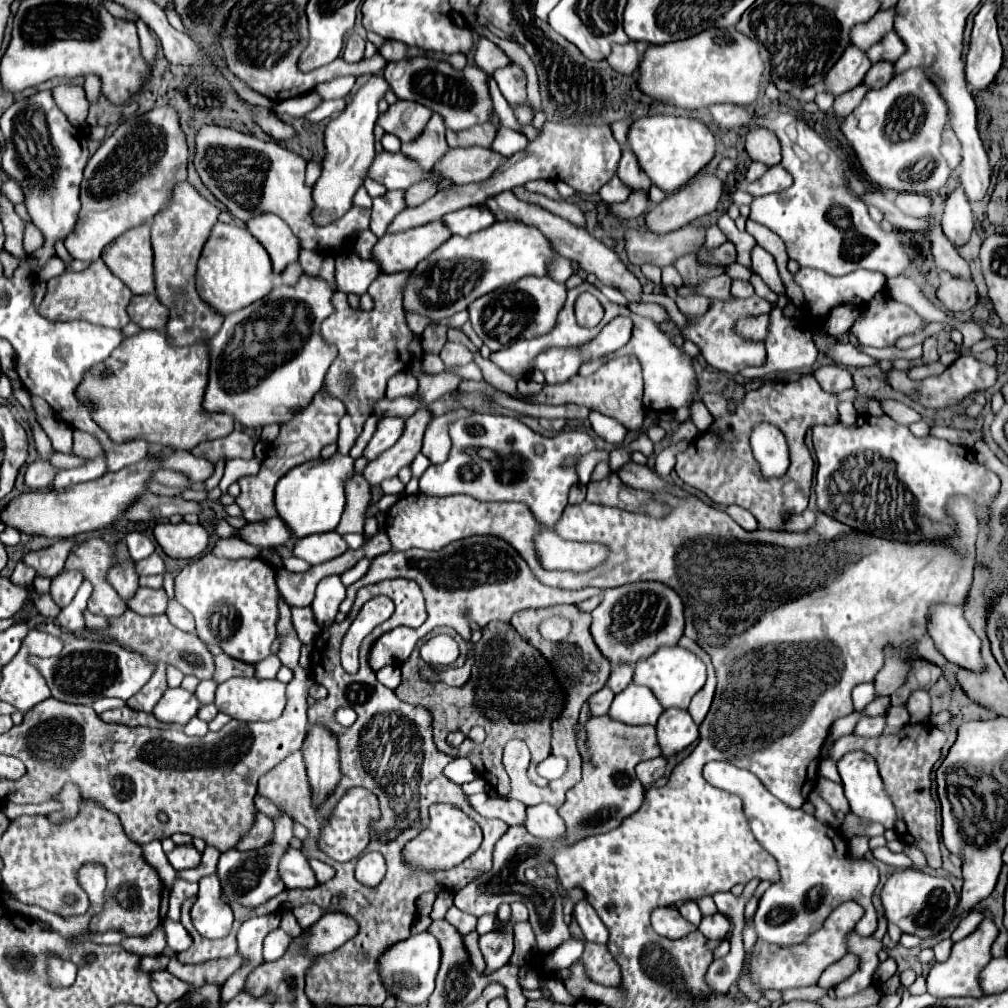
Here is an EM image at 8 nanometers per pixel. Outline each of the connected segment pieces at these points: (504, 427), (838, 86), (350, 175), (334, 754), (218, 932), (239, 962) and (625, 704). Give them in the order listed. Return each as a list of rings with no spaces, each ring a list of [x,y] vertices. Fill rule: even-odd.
[[[471,413],[463,419],[457,419],[449,425],[449,437],[451,437],[451,453],[445,463],[441,465],[431,465],[423,477],[419,479],[419,491],[427,495],[471,495],[473,499],[479,501],[519,501],[529,507],[537,523],[541,525],[539,533],[535,535],[535,551],[537,551],[537,561],[545,569],[571,569],[571,571],[587,571],[603,563],[607,549],[599,543],[571,543],[563,541],[555,533],[555,524],[561,518],[567,505],[567,493],[573,483],[577,483],[577,473],[575,465],[563,467],[563,459],[569,455],[575,455],[577,459],[585,455],[587,451],[595,449],[593,437],[580,430],[565,430],[557,433],[555,437],[543,437],[529,429],[525,423],[521,423],[515,417],[503,417],[503,415],[485,415],[485,413]],[[541,443],[545,447],[543,455],[537,455],[533,451],[533,445]]]
[[[847,47],[841,59],[827,71],[823,79],[823,89],[835,97],[851,91],[863,81],[869,67],[871,63],[863,51],[857,51],[857,47]]]
[[[371,77],[353,97],[351,105],[347,109],[331,119],[323,133],[323,145],[325,155],[321,161],[321,177],[313,185],[313,211],[311,219],[317,225],[327,225],[329,221],[335,221],[349,211],[349,205],[353,205],[355,191],[365,181],[365,171],[369,169],[369,163],[373,163],[375,147],[373,147],[373,127],[377,121],[377,101],[385,95],[389,89],[387,81],[383,77]]]
[[[315,723],[309,727],[301,751],[307,767],[313,807],[321,807],[341,781],[337,739],[329,735],[327,727]]]
[[[217,873],[201,877],[197,901],[191,909],[191,919],[195,929],[209,939],[225,937],[231,931],[233,911],[221,899],[221,885]]]
[[[233,955],[229,959],[211,959],[207,963],[197,965],[185,965],[179,959],[171,959],[167,971],[193,987],[201,987],[205,983],[223,985],[237,969],[243,967],[243,963],[245,963],[243,955]]]
[[[631,683],[625,691],[615,695],[607,715],[613,721],[627,725],[655,725],[661,713],[663,707],[653,695],[653,691]]]

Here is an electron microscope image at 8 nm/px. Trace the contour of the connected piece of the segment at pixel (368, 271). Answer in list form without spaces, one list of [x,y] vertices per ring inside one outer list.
[[[341,253],[335,257],[335,283],[337,291],[363,295],[373,279],[377,279],[379,267],[373,261],[359,259],[353,253]]]

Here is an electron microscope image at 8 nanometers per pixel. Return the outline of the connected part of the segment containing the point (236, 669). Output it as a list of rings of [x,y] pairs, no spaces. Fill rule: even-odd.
[[[221,653],[215,657],[215,673],[213,673],[213,681],[215,683],[223,683],[231,677],[253,677],[255,675],[255,665],[233,659],[225,653]]]

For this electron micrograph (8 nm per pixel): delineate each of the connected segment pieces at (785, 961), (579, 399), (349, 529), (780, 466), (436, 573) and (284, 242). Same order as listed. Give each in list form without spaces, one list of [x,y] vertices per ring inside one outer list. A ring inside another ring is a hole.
[[[855,901],[841,903],[837,909],[831,911],[831,915],[825,919],[823,927],[809,935],[805,943],[793,945],[793,947],[773,947],[773,943],[763,943],[763,939],[757,939],[751,949],[749,959],[749,973],[741,975],[737,981],[737,993],[745,1001],[759,1001],[763,997],[763,991],[767,989],[793,989],[793,987],[807,987],[817,985],[817,979],[821,973],[835,961],[839,961],[845,953],[845,937],[849,931],[853,931],[855,923],[861,919],[863,909]]]
[[[615,357],[609,359],[605,365],[601,365],[593,375],[581,377],[573,375],[573,379],[567,379],[565,383],[557,385],[543,385],[543,389],[535,395],[513,395],[525,403],[533,405],[585,405],[591,411],[599,411],[607,417],[617,419],[627,431],[641,431],[643,419],[645,419],[645,405],[643,405],[643,377],[641,377],[641,365],[637,363],[637,357]]]
[[[355,473],[353,479],[345,485],[345,495],[347,495],[347,505],[341,517],[341,523],[337,525],[337,533],[347,535],[347,533],[363,533],[365,527],[365,513],[367,507],[371,505],[371,487],[365,481],[363,475]]]
[[[769,423],[755,425],[751,433],[751,447],[757,463],[761,465],[763,475],[767,477],[785,475],[789,467],[789,449],[783,433],[777,427]]]
[[[469,537],[463,541],[455,541],[441,551],[423,551],[423,549],[409,549],[403,553],[383,553],[371,561],[369,571],[347,587],[347,597],[340,604],[340,612],[347,615],[354,603],[355,593],[369,583],[379,583],[383,579],[393,577],[405,577],[415,579],[421,587],[425,599],[427,599],[427,621],[417,629],[403,629],[397,627],[385,635],[381,635],[369,653],[369,665],[373,671],[379,671],[387,665],[399,665],[409,659],[409,655],[415,649],[415,643],[425,637],[433,627],[453,627],[465,641],[471,639],[469,621],[475,621],[479,627],[487,625],[489,621],[509,621],[513,613],[523,611],[527,607],[539,609],[539,607],[551,607],[559,603],[573,603],[579,605],[581,601],[599,595],[601,591],[595,587],[585,587],[579,591],[563,591],[555,587],[545,587],[537,581],[537,577],[529,571],[527,563],[519,557],[519,553],[505,543],[503,539],[493,539],[493,553],[487,555],[483,551],[483,537]],[[487,557],[493,557],[487,559]]]
[[[273,213],[257,215],[257,217],[249,219],[245,223],[245,227],[267,249],[275,275],[279,275],[287,263],[299,259],[297,257],[299,239],[293,235],[293,231],[289,231],[287,223],[281,221],[277,215],[273,215]]]

